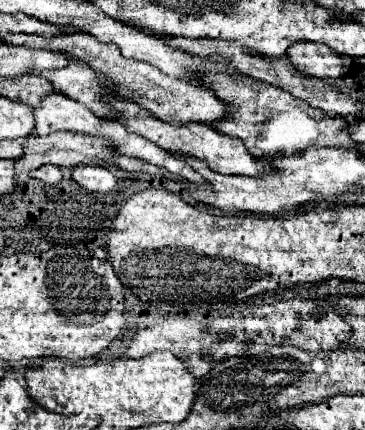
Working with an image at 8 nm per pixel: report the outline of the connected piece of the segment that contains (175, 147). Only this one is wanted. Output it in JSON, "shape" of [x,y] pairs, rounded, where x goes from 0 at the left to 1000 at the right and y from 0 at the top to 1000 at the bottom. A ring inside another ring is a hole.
{"shape":[[[312,233],[312,256],[329,265],[312,274],[334,279],[334,288],[356,302],[373,307],[395,321],[405,321],[411,330],[433,335],[438,344],[471,353],[471,358],[493,358],[493,363],[526,363],[537,372],[553,372],[559,381],[570,381],[586,400],[603,405],[663,405],[663,409],[734,409],[740,400],[751,400],[745,386],[723,381],[712,367],[685,363],[685,353],[674,349],[668,330],[658,321],[630,321],[597,302],[586,302],[581,293],[564,288],[515,288],[515,293],[493,293],[493,288],[471,288],[471,284],[449,284],[427,270],[411,270],[395,251],[384,251],[378,242],[356,242],[340,247],[340,237]]]}

